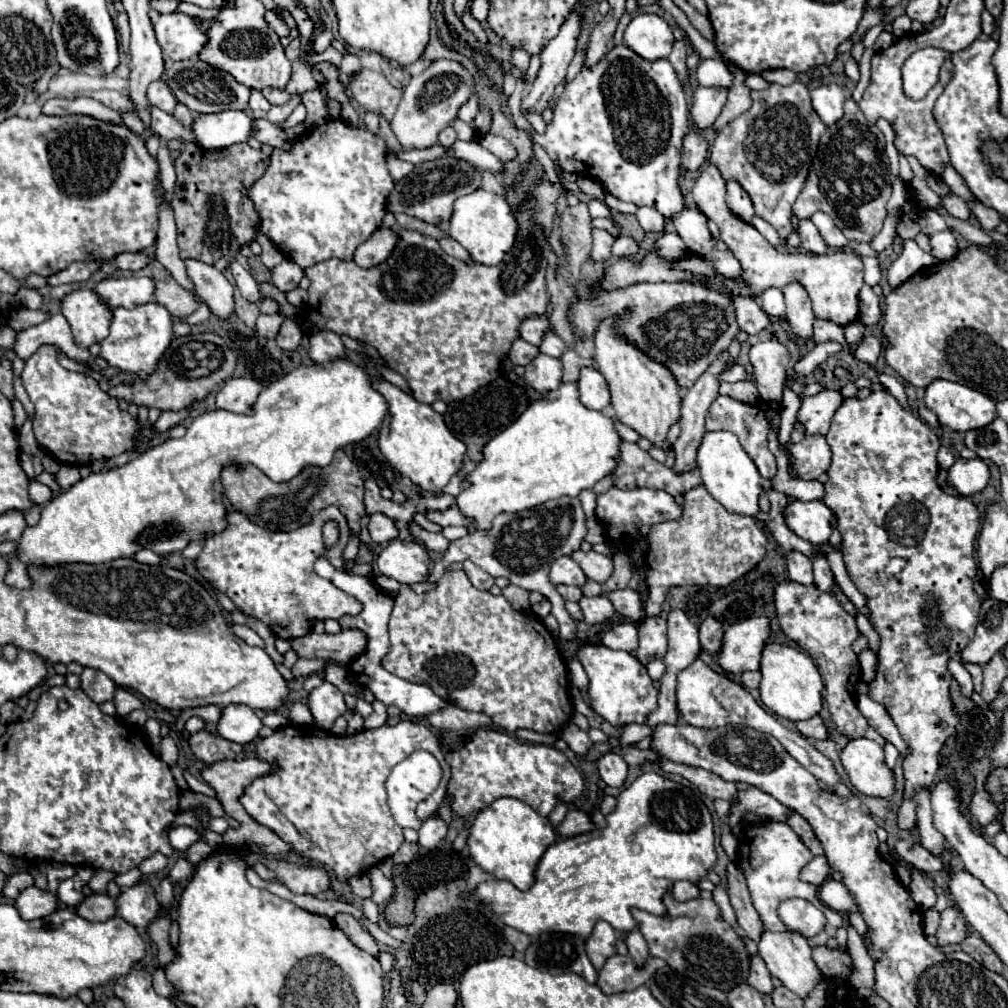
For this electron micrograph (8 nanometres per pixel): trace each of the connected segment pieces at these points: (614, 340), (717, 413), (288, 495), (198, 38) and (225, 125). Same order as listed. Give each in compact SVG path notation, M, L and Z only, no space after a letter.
M603 320L595 332L595 366L605 376L611 390L611 406L615 418L633 428L641 438L647 438L655 448L669 452L667 432L679 418L681 392L673 374L645 356L627 340L619 338L613 330L613 320Z
M717 396L717 400L709 406L709 412L707 412L707 430L729 430L733 432L741 446L745 448L745 452L755 460L755 466L759 468L761 476L763 478L773 478L775 476L775 456L773 452L767 448L767 432L769 432L769 422L765 418L765 412L755 406L755 404L743 404L743 402L737 402L729 396Z
M337 450L333 462L325 468L305 468L297 478L289 482L273 482L269 480L261 470L255 466L245 466L245 468L225 468L221 474L223 486L225 486L225 496L233 504L233 508L241 514L245 514L253 524L273 530L273 532L289 532L297 530L305 524L311 524L311 518L327 508L327 506L337 506L343 516L347 518L351 536L359 536L361 532L361 516L365 514L363 506L363 478L359 476L357 464L343 452Z
M161 14L153 30L163 54L173 62L197 58L207 42L207 36L187 14Z
M219 112L219 114L199 114L191 130L195 140L205 150L221 150L239 142L247 142L253 132L253 118L245 112Z

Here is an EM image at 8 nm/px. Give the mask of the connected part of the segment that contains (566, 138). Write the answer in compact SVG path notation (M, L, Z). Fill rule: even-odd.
M615 46L595 68L583 68L563 90L555 106L555 118L545 128L545 134L539 136L533 132L533 140L539 142L547 154L561 164L565 172L575 172L589 176L615 198L623 202L633 202L635 206L649 206L659 210L663 216L673 218L675 228L687 248L703 258L709 258L717 272L729 278L739 276L739 262L731 256L723 242L717 242L707 230L707 218L697 208L683 208L683 196L677 186L679 178L679 156L681 156L681 140L689 128L689 106L677 74L667 60L649 62L627 46Z

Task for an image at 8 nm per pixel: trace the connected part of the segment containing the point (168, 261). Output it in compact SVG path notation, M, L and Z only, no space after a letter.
M157 186L157 194L159 194L159 200L161 200L161 208L159 208L159 234L157 234L157 242L155 242L155 258L171 272L171 276L177 280L177 284L181 284L185 290L193 292L195 300L199 300L199 296L197 296L197 292L195 292L195 284L191 282L191 278L189 278L189 274L187 274L187 268L185 268L183 260L179 258L179 248L177 248L177 240L175 240L177 228L175 228L175 220L173 220L171 208L169 208L169 206L163 202L163 198L161 198L161 186Z

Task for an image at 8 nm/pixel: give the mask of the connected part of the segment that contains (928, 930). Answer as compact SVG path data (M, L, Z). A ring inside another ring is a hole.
M927 910L925 916L923 916L923 930L925 930L925 934L933 936L937 932L937 926L939 926L939 912Z

